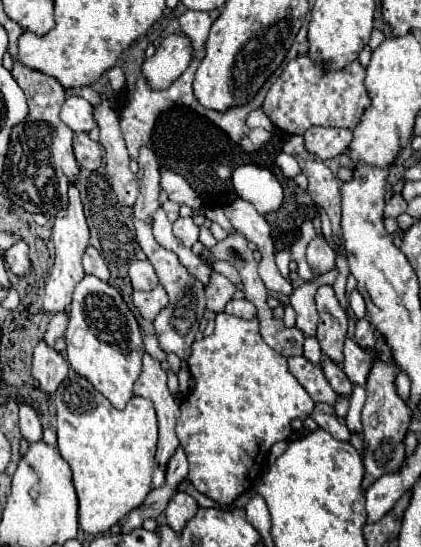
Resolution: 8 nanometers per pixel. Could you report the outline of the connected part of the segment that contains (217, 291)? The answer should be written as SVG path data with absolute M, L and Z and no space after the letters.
M213 271L211 273L211 281L209 285L205 287L205 297L207 297L207 309L215 311L215 313L221 313L225 311L225 305L229 299L233 299L233 293L237 291L237 287L227 279L223 277L221 273Z

